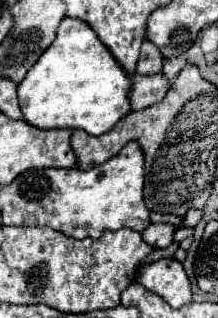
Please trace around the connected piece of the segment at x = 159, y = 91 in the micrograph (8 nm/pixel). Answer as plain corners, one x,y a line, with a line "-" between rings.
157,72
151,76
135,74
131,84
133,110
141,110
159,102
167,94
167,90
169,90
169,78
163,72

